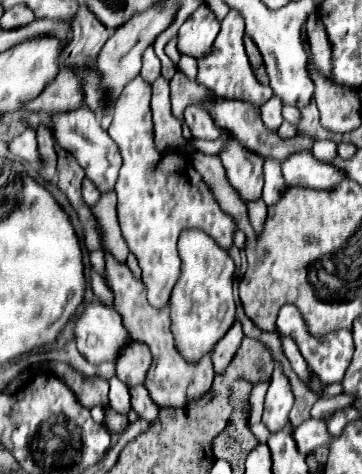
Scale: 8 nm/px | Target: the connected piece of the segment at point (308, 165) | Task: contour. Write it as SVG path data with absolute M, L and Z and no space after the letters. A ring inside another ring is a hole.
M296 152L282 164L286 186L336 188L346 180L346 172L334 164L318 160L312 152Z

